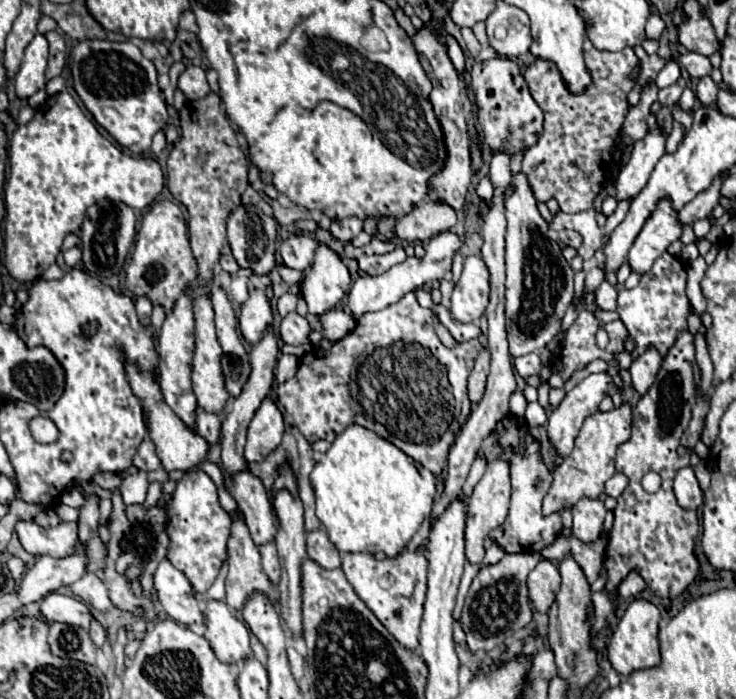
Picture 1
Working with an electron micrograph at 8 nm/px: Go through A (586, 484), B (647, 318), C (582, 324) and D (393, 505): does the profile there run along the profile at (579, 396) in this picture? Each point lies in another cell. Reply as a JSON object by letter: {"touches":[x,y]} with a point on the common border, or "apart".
{"A":{"touches":[578,433]},"B":"apart","C":{"touches":[613,380]},"D":"apart"}

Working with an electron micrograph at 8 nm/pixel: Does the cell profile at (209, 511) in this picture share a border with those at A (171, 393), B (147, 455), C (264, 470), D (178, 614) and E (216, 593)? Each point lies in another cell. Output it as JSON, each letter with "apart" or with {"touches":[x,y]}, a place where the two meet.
{"A":"apart","B":"apart","C":"apart","D":{"touches":[181,572]},"E":{"touches":[217,576]}}

